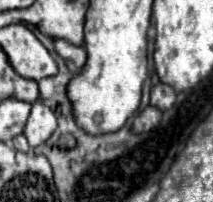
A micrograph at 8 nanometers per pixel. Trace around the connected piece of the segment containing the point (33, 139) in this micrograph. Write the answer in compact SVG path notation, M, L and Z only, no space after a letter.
M42 101L32 103L30 117L24 127L24 135L32 147L42 145L56 131L56 115Z

